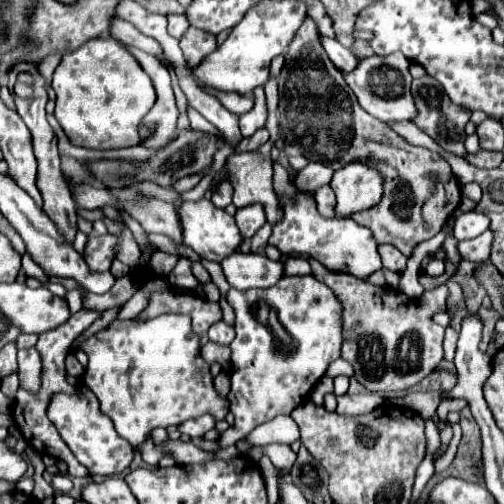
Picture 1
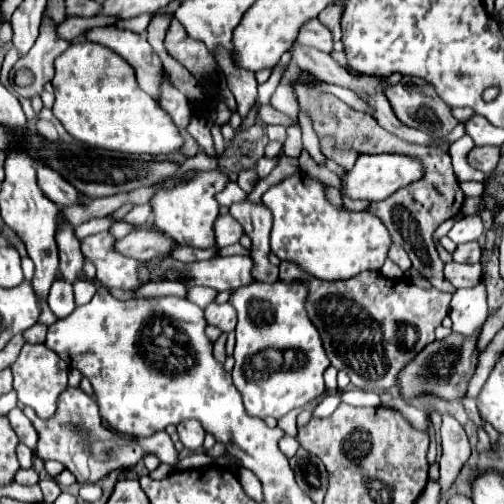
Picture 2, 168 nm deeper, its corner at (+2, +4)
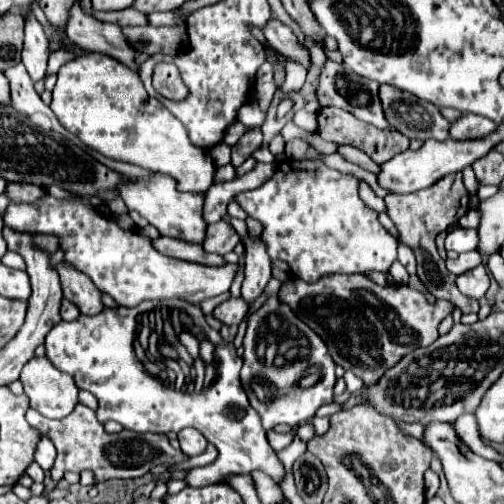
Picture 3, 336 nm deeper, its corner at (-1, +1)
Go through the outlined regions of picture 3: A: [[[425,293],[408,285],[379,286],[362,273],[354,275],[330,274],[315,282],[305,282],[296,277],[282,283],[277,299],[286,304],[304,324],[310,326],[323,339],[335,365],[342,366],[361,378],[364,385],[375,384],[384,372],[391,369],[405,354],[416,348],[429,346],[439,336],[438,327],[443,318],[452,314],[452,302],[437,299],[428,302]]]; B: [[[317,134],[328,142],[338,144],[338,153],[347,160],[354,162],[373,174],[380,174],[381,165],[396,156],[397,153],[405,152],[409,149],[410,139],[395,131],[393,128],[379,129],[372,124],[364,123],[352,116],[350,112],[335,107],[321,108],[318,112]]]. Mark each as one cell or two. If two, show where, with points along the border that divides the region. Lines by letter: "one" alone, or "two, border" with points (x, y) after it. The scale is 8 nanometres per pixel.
A: one
B: two, border (338, 145), (353, 145), (379, 165)

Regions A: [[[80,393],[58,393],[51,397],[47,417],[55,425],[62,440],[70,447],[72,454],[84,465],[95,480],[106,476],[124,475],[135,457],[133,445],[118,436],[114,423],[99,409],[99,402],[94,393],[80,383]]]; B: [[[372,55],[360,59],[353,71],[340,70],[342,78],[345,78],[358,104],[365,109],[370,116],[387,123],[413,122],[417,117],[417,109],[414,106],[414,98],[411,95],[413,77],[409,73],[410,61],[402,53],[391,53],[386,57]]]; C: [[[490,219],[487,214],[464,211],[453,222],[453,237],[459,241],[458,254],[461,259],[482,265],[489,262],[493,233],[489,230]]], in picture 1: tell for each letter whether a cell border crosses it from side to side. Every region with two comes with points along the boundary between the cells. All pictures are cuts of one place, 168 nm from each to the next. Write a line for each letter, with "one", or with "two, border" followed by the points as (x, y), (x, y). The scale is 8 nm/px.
A: one
B: one
C: two, border (488, 230), (484, 230), (472, 238), (459, 242)

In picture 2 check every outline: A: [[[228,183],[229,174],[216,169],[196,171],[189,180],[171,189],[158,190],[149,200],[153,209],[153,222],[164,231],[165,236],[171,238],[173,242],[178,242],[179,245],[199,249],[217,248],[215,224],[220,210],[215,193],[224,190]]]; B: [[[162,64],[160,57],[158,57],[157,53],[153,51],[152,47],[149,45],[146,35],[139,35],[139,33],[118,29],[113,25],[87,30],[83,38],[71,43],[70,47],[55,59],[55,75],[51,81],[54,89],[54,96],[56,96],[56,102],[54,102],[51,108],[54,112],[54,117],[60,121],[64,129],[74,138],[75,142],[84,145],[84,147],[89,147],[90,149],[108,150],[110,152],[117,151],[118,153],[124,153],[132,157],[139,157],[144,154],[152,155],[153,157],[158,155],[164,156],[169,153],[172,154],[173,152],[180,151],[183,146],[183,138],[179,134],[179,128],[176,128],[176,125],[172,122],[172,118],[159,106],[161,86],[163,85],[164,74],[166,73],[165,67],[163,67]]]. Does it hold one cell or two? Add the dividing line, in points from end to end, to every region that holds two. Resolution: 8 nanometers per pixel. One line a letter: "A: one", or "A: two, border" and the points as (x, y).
A: one
B: two, border (83, 38), (99, 42), (117, 52), (135, 72), (137, 84), (158, 104)

